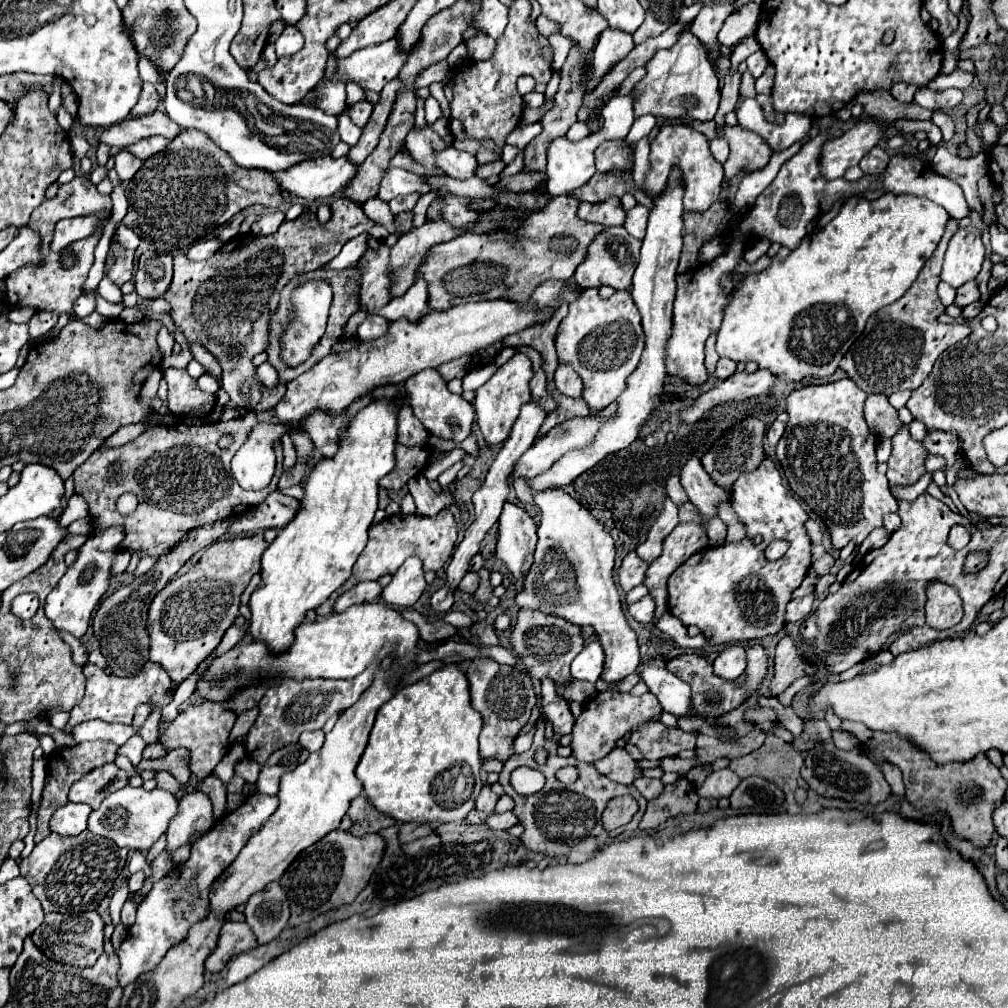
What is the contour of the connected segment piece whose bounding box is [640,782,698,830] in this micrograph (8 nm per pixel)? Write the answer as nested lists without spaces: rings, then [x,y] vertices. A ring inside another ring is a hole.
[[[690,782],[670,784],[664,788],[664,792],[658,798],[648,800],[648,808],[640,820],[640,828],[650,830],[662,824],[664,820],[668,820],[670,816],[692,814],[696,810],[696,802],[698,802],[698,794],[694,784]]]

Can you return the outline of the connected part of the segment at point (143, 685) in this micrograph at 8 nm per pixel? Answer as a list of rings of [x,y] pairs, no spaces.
[[[148,662],[134,678],[118,678],[118,676],[108,676],[102,668],[94,664],[84,666],[84,676],[86,676],[86,696],[74,706],[70,712],[70,722],[66,724],[66,732],[72,730],[72,726],[84,722],[84,720],[104,720],[104,722],[120,722],[120,724],[130,724],[134,718],[134,708],[142,702],[154,702],[154,708],[166,706],[172,696],[168,696],[172,688],[170,676],[162,670],[160,664]]]

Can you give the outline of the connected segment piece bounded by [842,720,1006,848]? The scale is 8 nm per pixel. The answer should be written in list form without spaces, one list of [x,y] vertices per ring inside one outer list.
[[[842,720],[842,728],[856,734],[864,750],[872,752],[874,758],[884,758],[902,770],[906,798],[918,810],[922,810],[924,814],[946,810],[950,814],[952,828],[958,836],[972,840],[980,848],[988,846],[994,834],[992,808],[996,808],[998,802],[1002,802],[1006,794],[1006,780],[984,754],[978,754],[968,762],[936,764],[922,748],[918,748],[916,744],[912,744],[912,740],[896,732],[876,732],[864,726],[862,722],[850,722],[850,720]]]

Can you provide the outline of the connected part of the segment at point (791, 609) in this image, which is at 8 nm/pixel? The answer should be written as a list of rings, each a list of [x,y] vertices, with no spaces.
[[[802,596],[802,598],[796,598],[796,600],[790,600],[788,606],[786,606],[786,622],[796,622],[796,620],[802,620],[810,608],[812,608],[812,600],[814,596]]]

